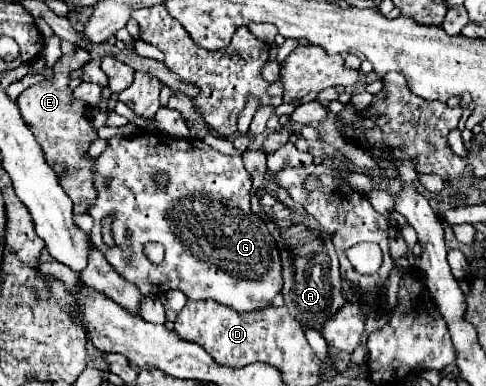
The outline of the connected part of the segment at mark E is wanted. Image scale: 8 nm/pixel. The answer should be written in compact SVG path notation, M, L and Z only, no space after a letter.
M76 46L74 54L66 54L54 64L54 80L52 82L46 82L46 80L38 82L38 84L26 88L18 98L18 108L20 108L24 122L36 136L38 144L42 146L46 160L54 168L64 192L74 202L74 214L88 212L88 208L92 206L92 200L96 198L96 190L92 186L94 160L88 160L84 156L84 152L88 150L88 144L92 140L96 140L98 136L96 136L96 130L90 126L90 120L84 114L86 104L74 102L70 98L72 90L68 88L68 82L70 82L68 74L76 68L82 68L88 60L90 60L90 54Z

